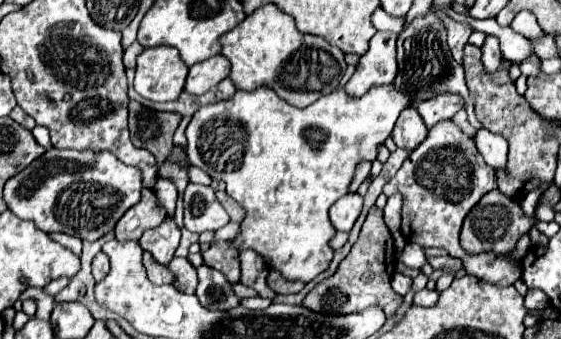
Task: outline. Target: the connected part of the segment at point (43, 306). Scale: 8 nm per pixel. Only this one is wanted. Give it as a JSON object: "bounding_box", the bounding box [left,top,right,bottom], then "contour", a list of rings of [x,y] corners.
{"bounding_box":[20,287,54,320],"contour":[[[28,287],[28,289],[24,289],[22,291],[22,295],[20,295],[20,301],[26,301],[26,299],[36,299],[37,311],[36,318],[49,320],[51,312],[54,308],[54,297],[51,295],[46,295],[42,289],[38,289],[38,287]]]}

